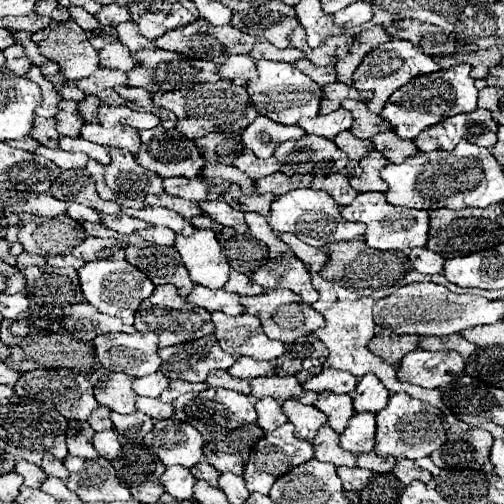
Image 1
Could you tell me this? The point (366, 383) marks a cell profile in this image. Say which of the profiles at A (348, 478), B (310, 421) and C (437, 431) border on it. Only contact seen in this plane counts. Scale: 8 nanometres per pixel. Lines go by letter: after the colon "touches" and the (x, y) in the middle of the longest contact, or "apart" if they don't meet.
A: apart
B: apart
C: touches (385, 405)

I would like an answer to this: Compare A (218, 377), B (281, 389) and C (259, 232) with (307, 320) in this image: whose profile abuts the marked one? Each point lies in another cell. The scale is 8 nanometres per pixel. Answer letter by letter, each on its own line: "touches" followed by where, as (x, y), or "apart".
A: apart
B: apart
C: apart

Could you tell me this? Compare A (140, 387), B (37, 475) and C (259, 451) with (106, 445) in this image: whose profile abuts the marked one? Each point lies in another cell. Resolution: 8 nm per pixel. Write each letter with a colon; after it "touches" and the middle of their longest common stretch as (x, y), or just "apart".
A: apart
B: apart
C: apart

